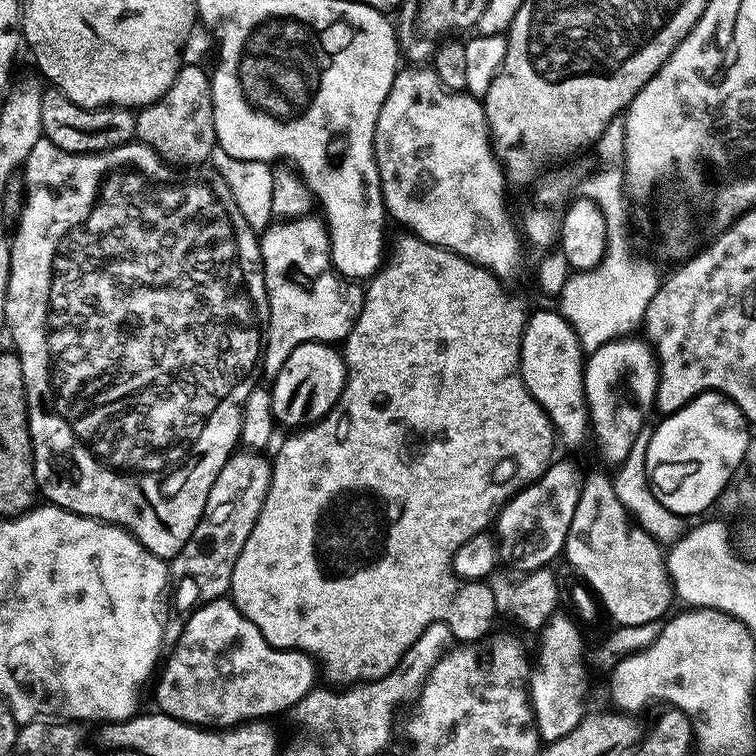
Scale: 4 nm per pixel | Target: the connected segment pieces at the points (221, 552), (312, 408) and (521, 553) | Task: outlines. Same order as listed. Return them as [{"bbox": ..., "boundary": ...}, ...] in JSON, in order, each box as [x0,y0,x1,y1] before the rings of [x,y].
[{"bbox":[170,450,272,604],"boundary":[[[237,450],[229,456],[218,478],[214,478],[214,486],[210,486],[204,513],[190,543],[182,546],[178,555],[171,557],[171,579],[180,576],[180,592],[173,588],[170,592],[172,604],[180,600],[184,592],[188,592],[188,584],[192,584],[192,580],[200,580],[200,576],[188,576],[188,568],[208,568],[208,560],[228,560],[228,572],[234,574],[234,562],[238,554],[242,554],[242,546],[246,546],[246,538],[250,538],[254,522],[258,522],[271,477],[272,465],[269,457],[264,457],[264,454],[254,450]]]},{"bbox":[271,342,346,430],"boundary":[[[313,342],[298,346],[290,358],[278,370],[275,380],[271,381],[272,413],[277,425],[288,427],[288,430],[299,430],[324,419],[324,415],[333,408],[344,389],[346,369],[344,358],[336,352],[331,343]]]},{"bbox":[495,460,582,573],"boundary":[[[559,460],[549,464],[539,480],[521,488],[495,517],[499,559],[517,568],[517,573],[537,572],[540,568],[549,567],[553,563],[551,560],[563,553],[570,521],[578,506],[582,472],[580,476],[570,461]]]}]

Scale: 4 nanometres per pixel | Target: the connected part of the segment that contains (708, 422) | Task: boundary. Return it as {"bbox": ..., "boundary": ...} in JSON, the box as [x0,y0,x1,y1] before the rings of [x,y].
{"bbox":[646,392,750,518],"boundary":[[[721,392],[698,394],[686,406],[682,406],[677,412],[667,413],[663,419],[664,421],[656,424],[654,434],[650,438],[650,446],[646,446],[648,479],[656,489],[656,497],[662,502],[662,506],[666,506],[666,510],[674,510],[674,514],[691,518],[717,503],[723,488],[743,462],[750,439],[750,422],[739,406]]]}

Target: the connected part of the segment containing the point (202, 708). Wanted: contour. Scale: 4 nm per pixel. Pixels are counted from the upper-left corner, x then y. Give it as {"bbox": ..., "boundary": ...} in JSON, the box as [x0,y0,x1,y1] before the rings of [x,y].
{"bbox":[155,599,317,728],"boundary":[[[231,599],[212,600],[200,606],[183,624],[184,629],[181,630],[172,653],[169,656],[167,653],[163,661],[162,671],[159,673],[160,681],[156,684],[155,707],[170,718],[195,724],[198,728],[234,728],[238,724],[247,724],[250,720],[276,718],[272,716],[286,711],[287,708],[288,711],[295,709],[300,699],[317,687],[317,661],[306,652],[275,648],[270,642],[266,642],[262,630],[258,630],[258,626],[254,626],[250,618],[243,616]]]}

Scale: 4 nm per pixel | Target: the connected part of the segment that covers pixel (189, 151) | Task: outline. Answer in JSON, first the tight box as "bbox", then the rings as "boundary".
{"bbox":[136,64,218,166],"boundary":[[[184,64],[162,98],[136,112],[136,135],[139,143],[154,151],[173,166],[200,166],[218,147],[212,109],[212,81],[198,64]]]}

